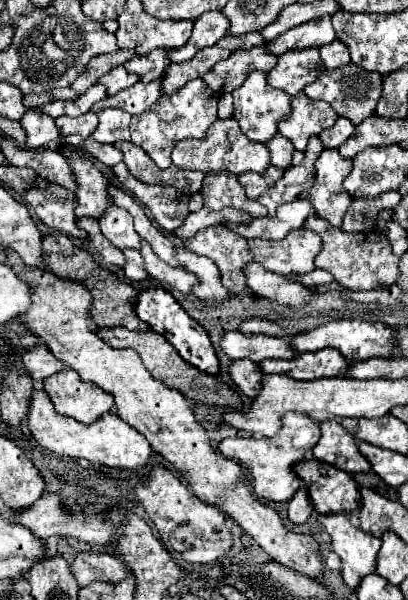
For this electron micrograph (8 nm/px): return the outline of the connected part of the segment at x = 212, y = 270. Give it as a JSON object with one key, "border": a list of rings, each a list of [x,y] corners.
{"border":[[[176,247],[174,257],[180,261],[184,269],[188,269],[198,277],[198,283],[192,287],[192,293],[200,301],[214,303],[214,301],[224,301],[228,297],[228,291],[220,281],[220,271],[212,259],[196,255],[184,247]]]}

